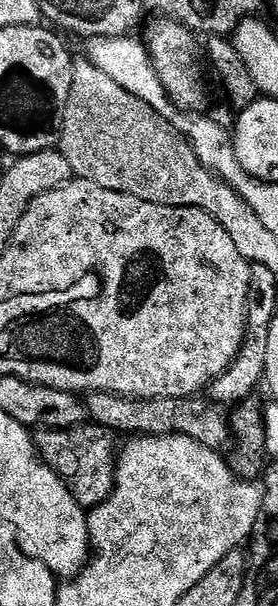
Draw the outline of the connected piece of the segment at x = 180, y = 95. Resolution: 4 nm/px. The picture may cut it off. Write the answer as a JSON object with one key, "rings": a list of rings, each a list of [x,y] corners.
{"rings":[[[157,17],[157,20],[147,27],[144,28],[146,31],[145,35],[143,34],[143,42],[149,50],[149,59],[159,73],[159,81],[163,81],[163,89],[167,89],[169,100],[183,111],[204,112],[209,91],[205,88],[207,59],[203,54],[202,40],[191,28],[184,27],[182,23],[168,17]]]}

